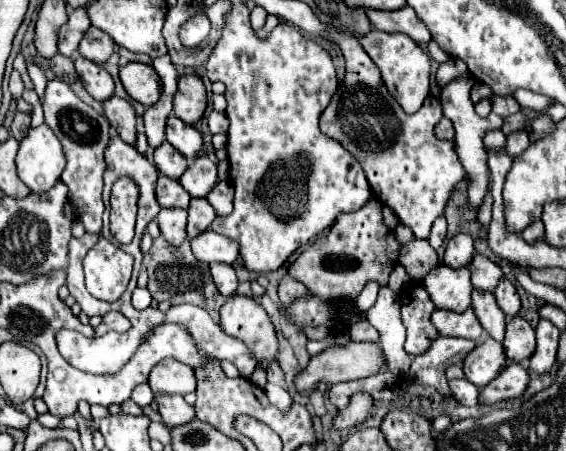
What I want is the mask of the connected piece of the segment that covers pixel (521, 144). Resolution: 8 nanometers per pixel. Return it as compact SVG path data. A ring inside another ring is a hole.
M516 131L506 136L506 145L502 148L502 152L516 157L530 145L529 135L525 131Z

